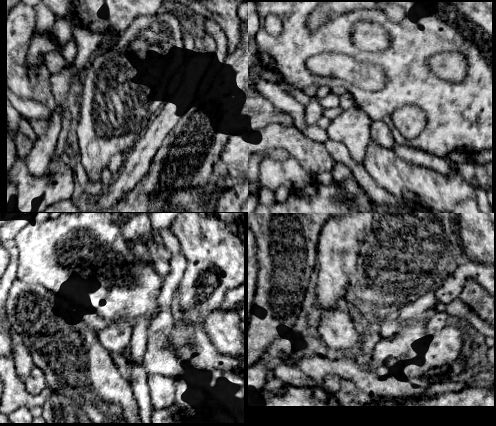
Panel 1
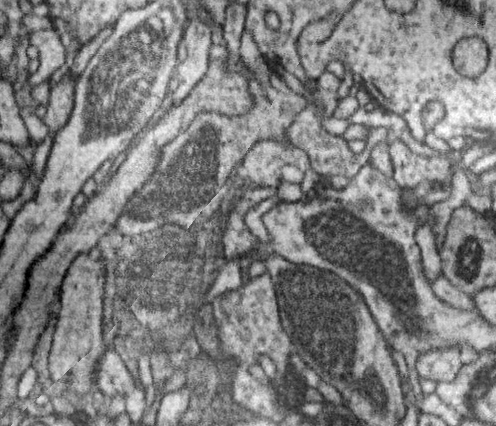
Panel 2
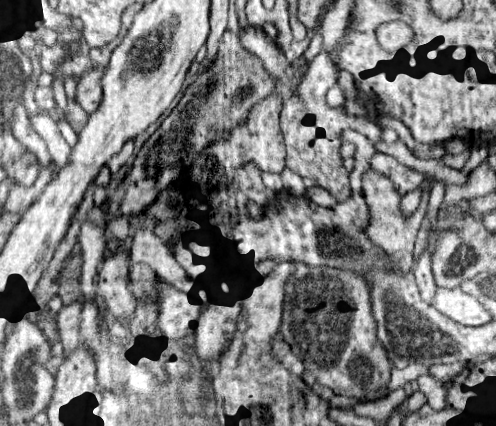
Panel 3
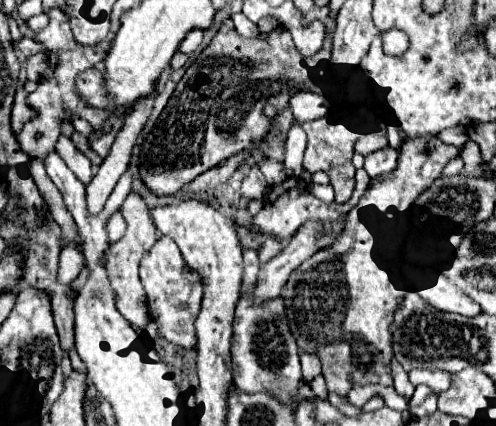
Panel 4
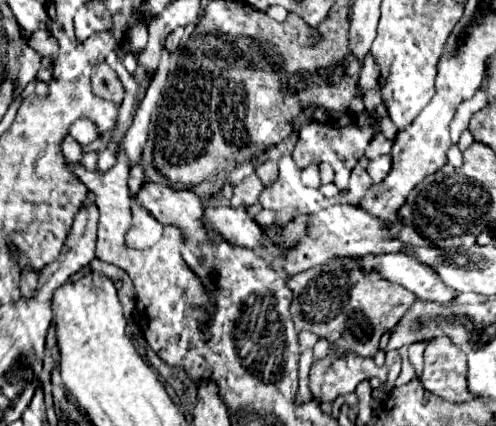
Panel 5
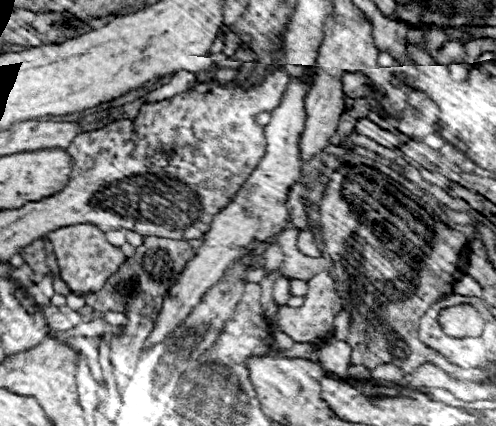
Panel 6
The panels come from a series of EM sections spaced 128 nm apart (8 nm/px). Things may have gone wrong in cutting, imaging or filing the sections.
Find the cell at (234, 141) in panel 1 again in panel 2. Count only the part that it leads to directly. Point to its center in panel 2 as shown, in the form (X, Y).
(263, 164)

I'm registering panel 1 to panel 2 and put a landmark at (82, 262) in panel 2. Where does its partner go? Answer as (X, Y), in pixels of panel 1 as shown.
(330, 227)

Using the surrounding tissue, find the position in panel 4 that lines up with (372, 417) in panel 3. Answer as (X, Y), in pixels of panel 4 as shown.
(375, 422)

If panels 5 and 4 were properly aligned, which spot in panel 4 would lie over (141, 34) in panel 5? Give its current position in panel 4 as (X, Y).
(146, 50)

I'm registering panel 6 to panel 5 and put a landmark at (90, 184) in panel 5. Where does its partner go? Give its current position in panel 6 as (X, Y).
(329, 78)

